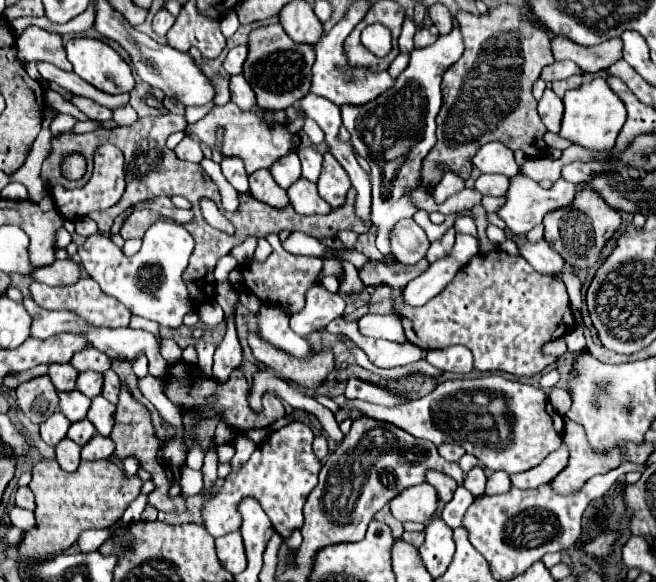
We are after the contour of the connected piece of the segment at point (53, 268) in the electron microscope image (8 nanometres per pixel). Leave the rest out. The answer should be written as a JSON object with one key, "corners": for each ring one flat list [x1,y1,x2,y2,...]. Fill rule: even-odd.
{"corners":[[73,259,55,261,49,267,39,267,33,273,35,281,41,281,45,285,73,285,77,283,77,277,81,277,81,267]]}

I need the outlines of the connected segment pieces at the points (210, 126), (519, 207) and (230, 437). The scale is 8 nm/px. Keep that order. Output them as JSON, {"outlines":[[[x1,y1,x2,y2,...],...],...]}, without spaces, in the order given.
{"outlines":[[[227,103,223,107,211,109,209,115,205,115,195,125,187,127,187,135,197,135,199,141,203,141,209,149,217,147,217,129,223,129,223,141,221,141,221,153,223,157,239,157,245,163,247,175,251,175,257,169,269,169,277,159,293,151,293,133,285,129,283,123,269,121,265,117,259,117,253,111,241,111,235,103]],[[517,173,517,177,511,177,511,185,505,195,505,203,497,209,497,215,505,221,505,225,515,235,525,235,531,227,535,227,543,221,545,213,569,205,573,201,573,195,575,195,575,185,565,181,563,177,559,177,559,181,555,181,555,185,551,189,543,189,543,187,539,187,539,183,535,183,527,175]],[[219,420,215,430,215,443,219,446,223,443,233,441,236,437,237,433,231,431,229,426,223,420]]]}

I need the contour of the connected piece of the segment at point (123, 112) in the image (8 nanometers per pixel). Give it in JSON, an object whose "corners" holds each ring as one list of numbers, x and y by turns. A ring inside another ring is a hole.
{"corners":[[125,105,113,111,113,121,117,121,119,125,133,125,137,121,137,113,133,111,131,105]]}

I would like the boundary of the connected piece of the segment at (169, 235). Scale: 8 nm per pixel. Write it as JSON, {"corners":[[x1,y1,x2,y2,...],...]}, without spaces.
{"corners":[[161,219,151,225,143,237,143,247,137,255,125,257,123,251,105,235,91,235,77,251,85,271,99,283,99,287,119,299,133,315,151,319,165,327,179,327,185,313,193,309,187,287,181,279,195,241,191,233,173,219]]}

